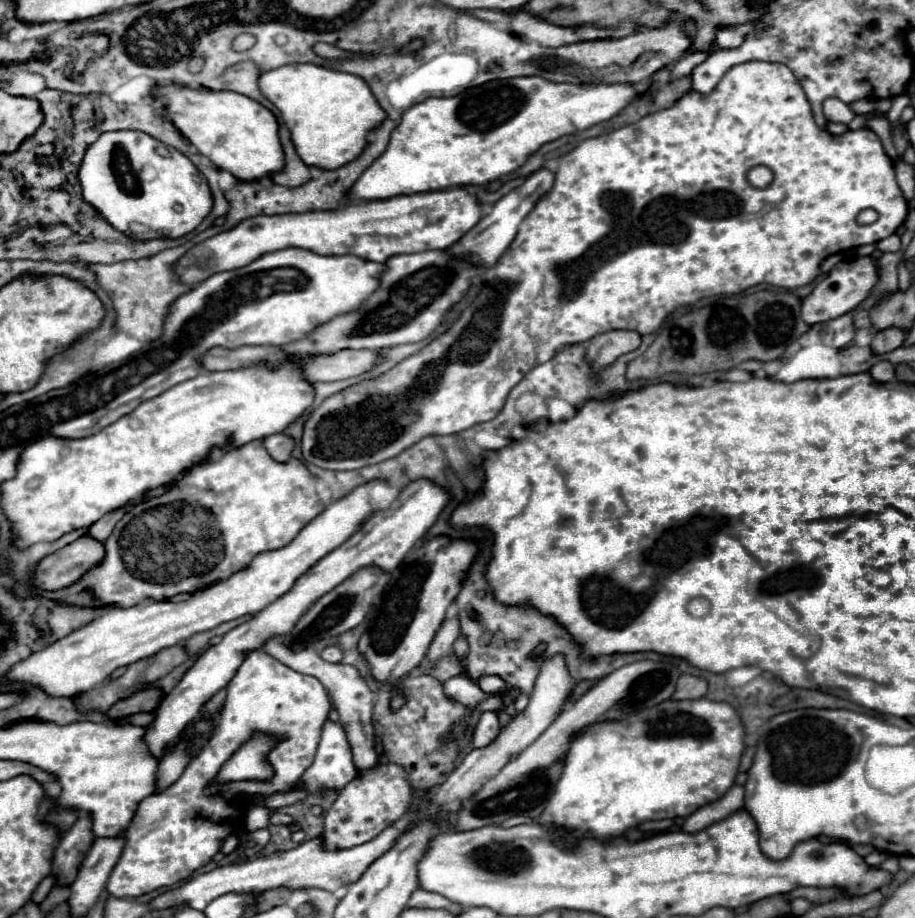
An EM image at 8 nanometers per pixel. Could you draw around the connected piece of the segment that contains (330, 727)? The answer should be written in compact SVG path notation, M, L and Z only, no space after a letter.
M327 720L323 726L319 750L311 768L303 774L297 788L307 792L317 790L341 790L357 776L351 760L351 748L345 738L345 730L339 722Z

